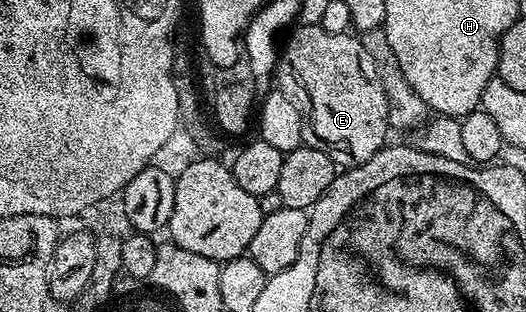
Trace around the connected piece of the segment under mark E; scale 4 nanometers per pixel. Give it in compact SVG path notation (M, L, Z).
M319 25L298 26L296 30L280 48L275 83L299 109L304 146L327 153L341 169L371 161L391 135L387 97L383 97L371 53L363 49L360 38L353 33L327 33Z

